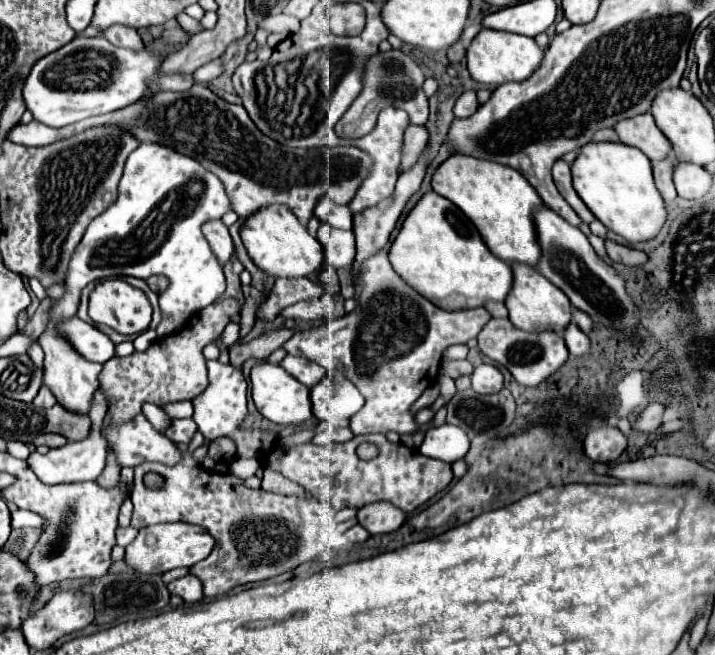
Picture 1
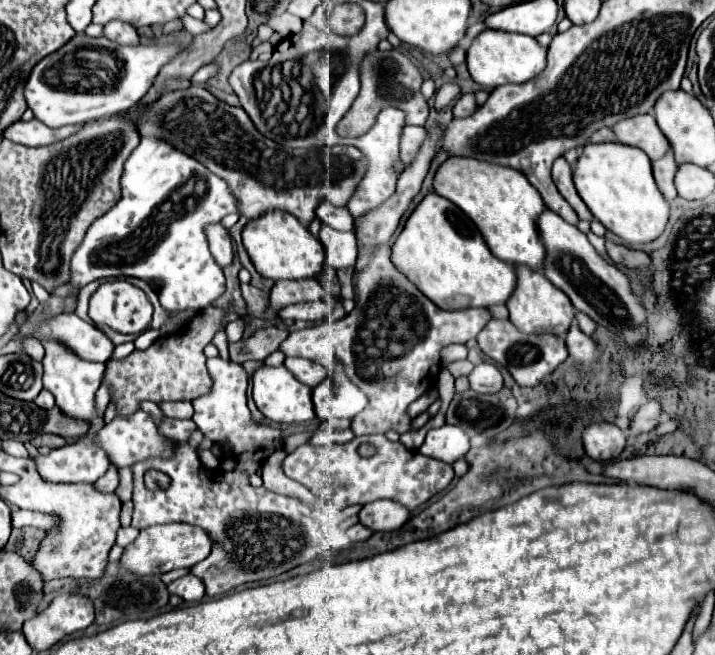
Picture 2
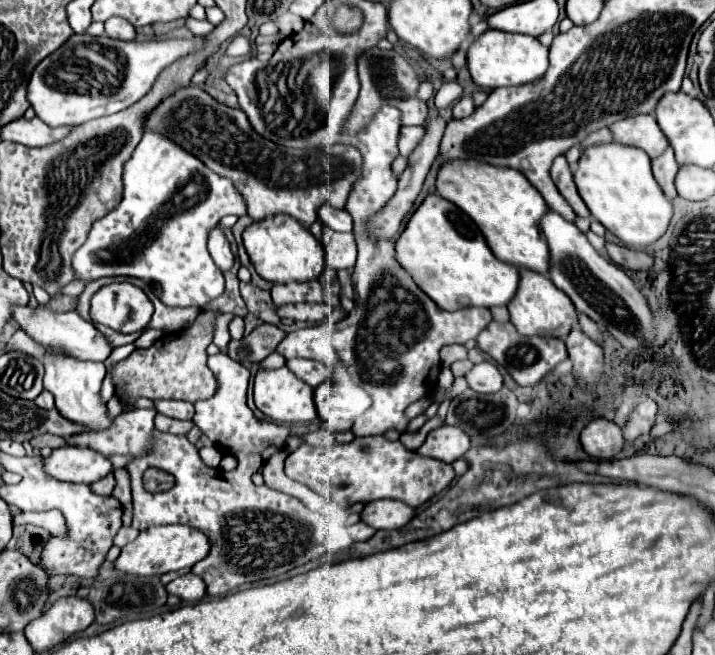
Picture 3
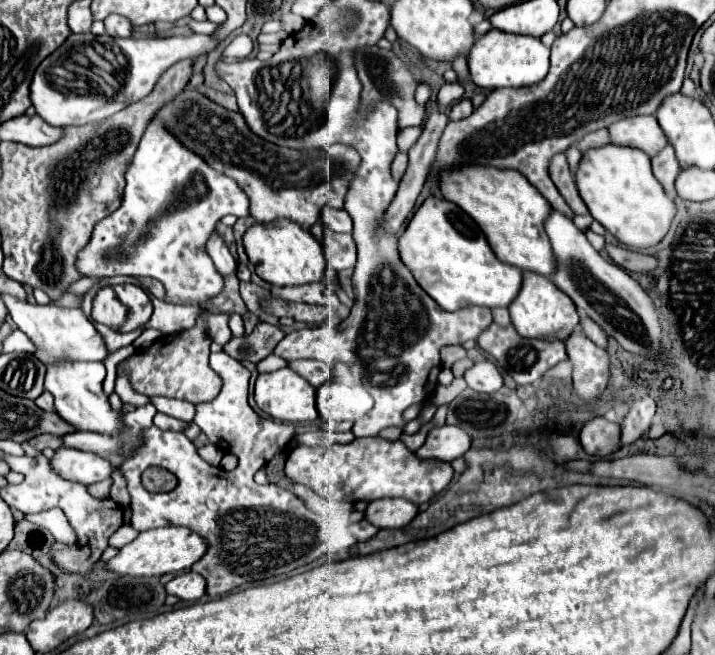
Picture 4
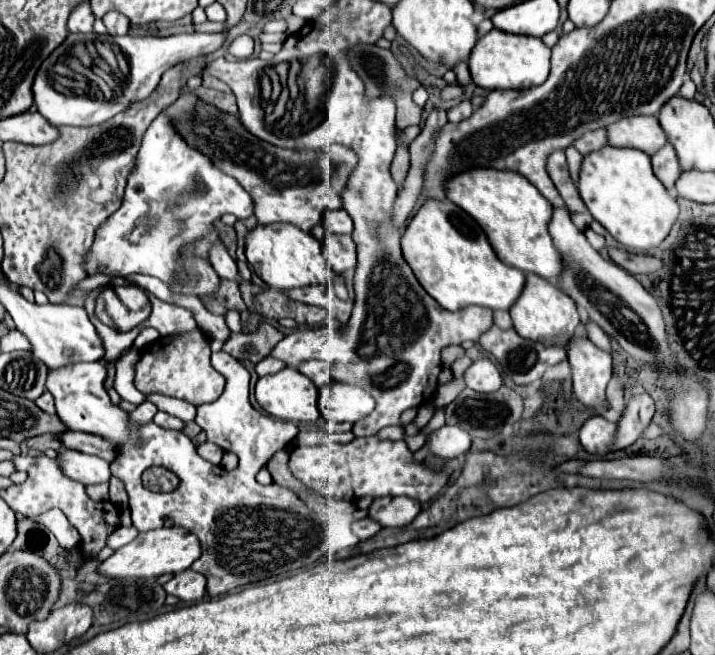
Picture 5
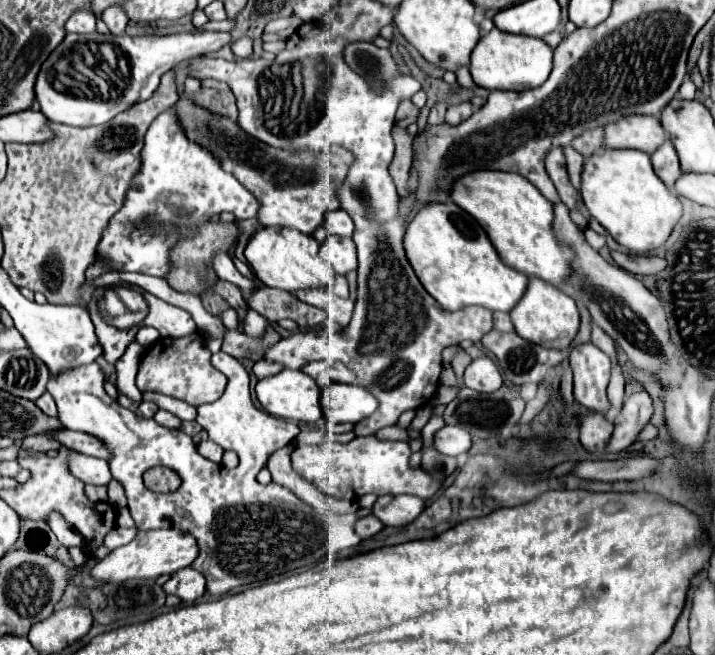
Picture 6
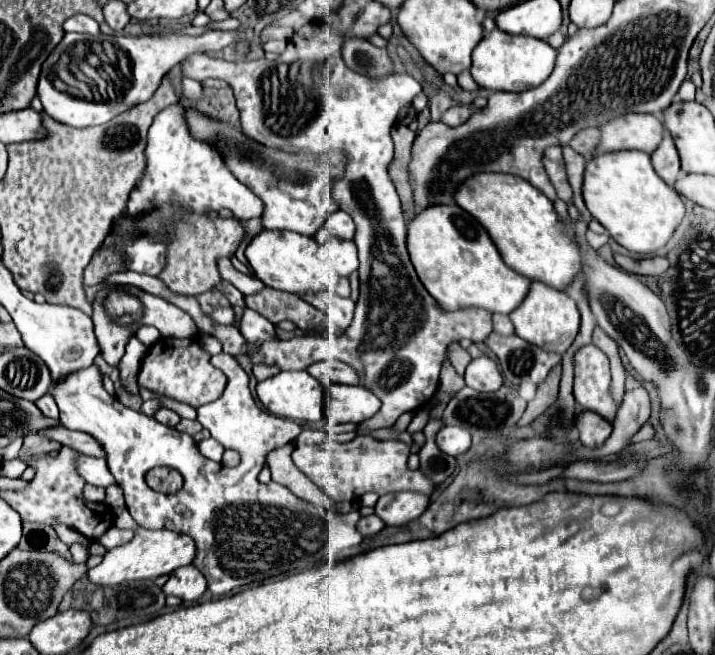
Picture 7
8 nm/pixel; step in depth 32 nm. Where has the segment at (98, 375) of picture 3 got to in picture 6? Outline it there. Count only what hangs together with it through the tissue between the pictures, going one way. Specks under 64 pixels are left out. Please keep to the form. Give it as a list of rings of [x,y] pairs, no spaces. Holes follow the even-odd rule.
[[[96,362],[50,376],[48,392],[56,400],[58,418],[64,428],[94,434],[108,446],[112,452],[110,472],[126,490],[128,508],[138,530],[180,528],[198,540],[200,556],[192,562],[192,568],[204,574],[206,590],[212,596],[308,568],[324,556],[332,558],[342,548],[360,542],[356,534],[328,536],[328,532],[320,532],[320,526],[314,526],[314,510],[288,488],[274,482],[262,486],[256,480],[256,474],[264,468],[262,460],[240,456],[240,464],[234,470],[226,470],[222,464],[202,458],[192,438],[182,430],[160,428],[153,418],[138,418],[120,408],[118,402],[112,402],[104,390],[105,380],[106,374]],[[152,466],[166,466],[178,472],[182,478],[180,488],[172,494],[150,492],[142,482],[142,474]]]

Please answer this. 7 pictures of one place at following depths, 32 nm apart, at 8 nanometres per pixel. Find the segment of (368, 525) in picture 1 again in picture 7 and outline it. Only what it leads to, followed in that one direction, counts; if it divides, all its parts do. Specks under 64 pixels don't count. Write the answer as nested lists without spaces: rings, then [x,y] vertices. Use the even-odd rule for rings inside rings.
[[[416,492],[384,494],[374,506],[374,514],[384,520],[386,526],[400,526],[416,520],[428,508],[428,496]]]

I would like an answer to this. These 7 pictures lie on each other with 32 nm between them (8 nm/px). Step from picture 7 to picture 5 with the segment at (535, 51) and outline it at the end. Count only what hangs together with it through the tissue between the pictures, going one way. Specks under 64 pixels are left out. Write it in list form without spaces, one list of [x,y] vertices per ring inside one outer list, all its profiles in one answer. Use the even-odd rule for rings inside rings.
[[[492,28],[486,36],[478,38],[476,46],[468,58],[472,82],[486,90],[500,90],[500,88],[530,88],[538,86],[548,78],[550,72],[550,48],[534,36],[516,36],[502,30]]]

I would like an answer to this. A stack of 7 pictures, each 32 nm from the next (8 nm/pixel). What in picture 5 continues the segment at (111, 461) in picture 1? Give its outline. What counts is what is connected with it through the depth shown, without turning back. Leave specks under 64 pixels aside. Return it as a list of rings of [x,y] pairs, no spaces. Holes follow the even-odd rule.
[[[94,484],[94,486],[86,486],[88,496],[92,496],[92,500],[108,500],[108,484]]]

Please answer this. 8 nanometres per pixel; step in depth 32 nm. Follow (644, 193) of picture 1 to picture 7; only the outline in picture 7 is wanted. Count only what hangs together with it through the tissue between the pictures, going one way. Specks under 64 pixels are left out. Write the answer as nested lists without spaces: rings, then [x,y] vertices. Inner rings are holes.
[[[640,150],[592,156],[586,162],[582,196],[590,214],[610,232],[610,236],[636,254],[650,254],[666,246],[684,218],[682,198],[654,172],[650,156]]]

